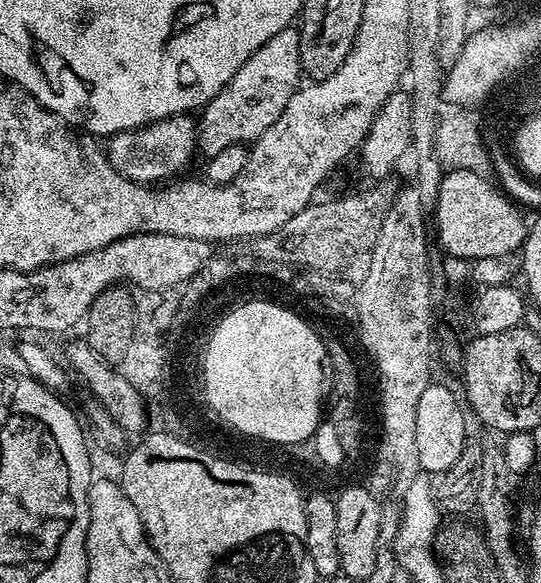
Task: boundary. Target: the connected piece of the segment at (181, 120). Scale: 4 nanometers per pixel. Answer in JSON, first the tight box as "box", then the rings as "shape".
{"box":[106,114,198,184],"shape":[[[175,114],[172,118],[159,118],[149,126],[140,126],[136,130],[123,130],[121,134],[113,134],[107,139],[108,150],[106,157],[109,164],[115,168],[123,178],[141,184],[160,184],[165,180],[175,179],[192,162],[192,157],[198,154],[198,126],[191,122],[188,114]]]}

